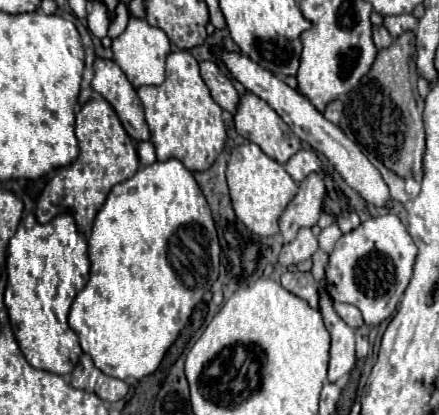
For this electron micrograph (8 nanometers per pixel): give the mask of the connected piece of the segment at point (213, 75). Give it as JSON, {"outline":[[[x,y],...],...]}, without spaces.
{"outline":[[[200,61],[200,77],[208,85],[214,101],[222,109],[234,113],[240,97],[238,97],[238,91],[234,89],[234,85],[232,85],[232,79],[228,75],[224,75],[214,61]]]}

